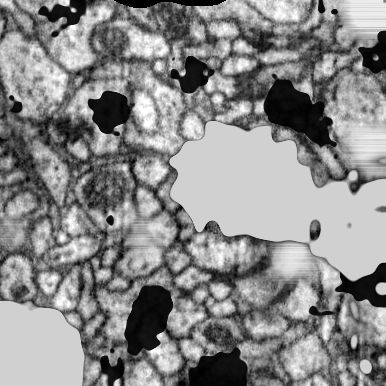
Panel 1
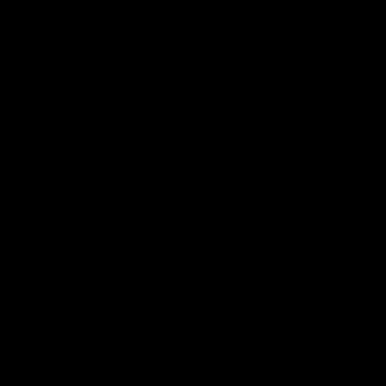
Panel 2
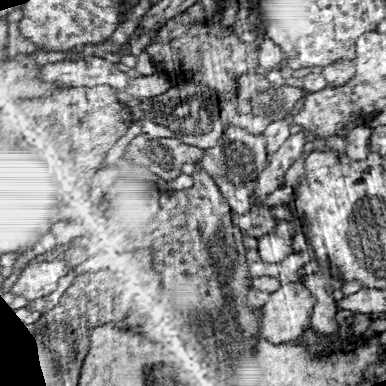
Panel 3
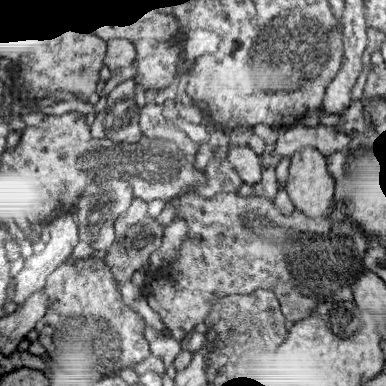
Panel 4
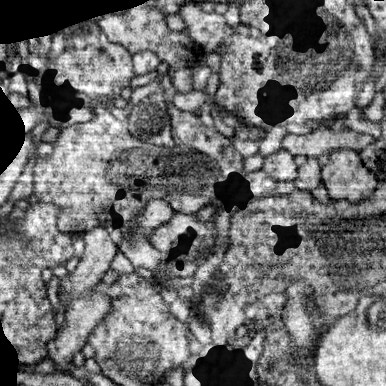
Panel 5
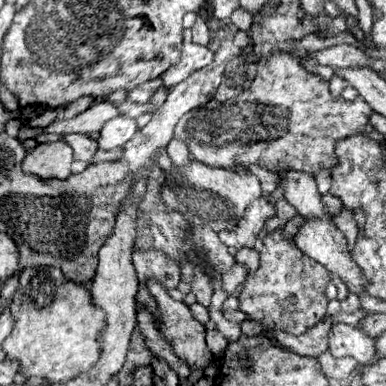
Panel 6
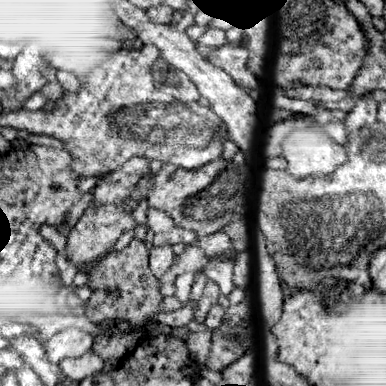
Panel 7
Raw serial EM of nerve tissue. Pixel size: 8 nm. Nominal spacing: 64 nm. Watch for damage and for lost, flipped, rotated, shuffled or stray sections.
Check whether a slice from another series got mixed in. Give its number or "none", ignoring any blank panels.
1

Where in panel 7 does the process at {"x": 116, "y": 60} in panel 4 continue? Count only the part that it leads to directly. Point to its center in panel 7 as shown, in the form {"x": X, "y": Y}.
{"x": 159, "y": 13}

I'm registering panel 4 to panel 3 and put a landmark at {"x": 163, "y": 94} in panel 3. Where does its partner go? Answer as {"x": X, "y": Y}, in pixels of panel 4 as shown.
{"x": 75, "y": 221}

